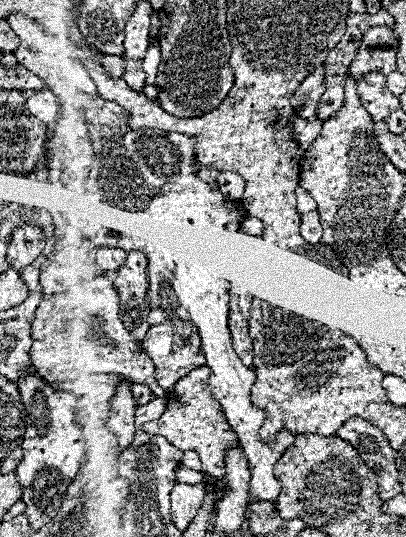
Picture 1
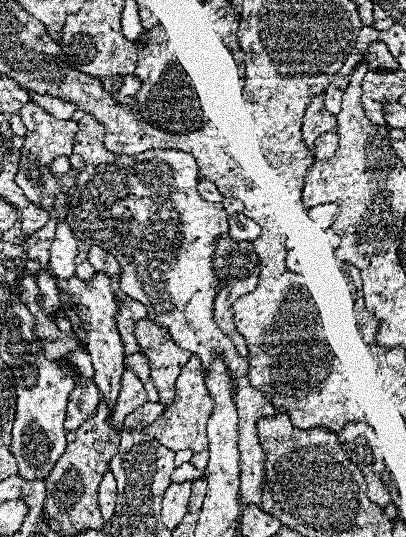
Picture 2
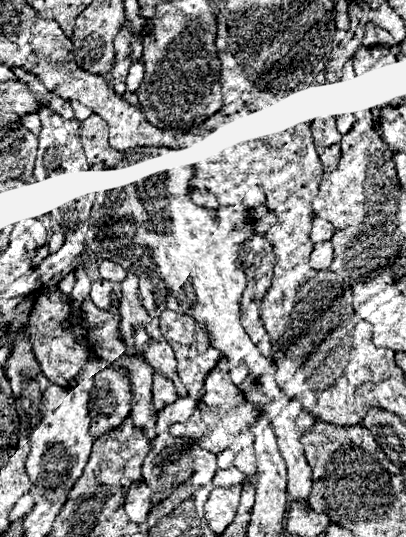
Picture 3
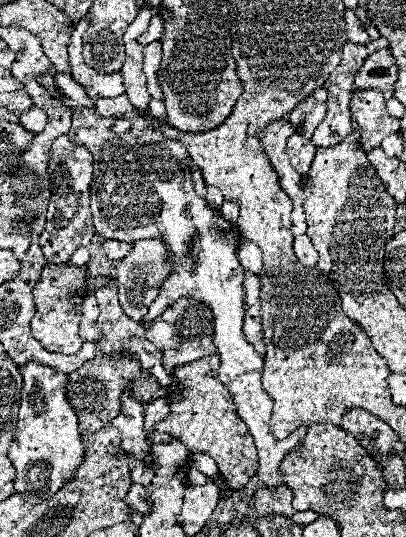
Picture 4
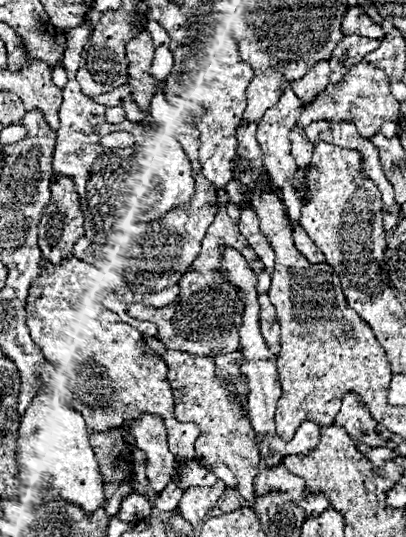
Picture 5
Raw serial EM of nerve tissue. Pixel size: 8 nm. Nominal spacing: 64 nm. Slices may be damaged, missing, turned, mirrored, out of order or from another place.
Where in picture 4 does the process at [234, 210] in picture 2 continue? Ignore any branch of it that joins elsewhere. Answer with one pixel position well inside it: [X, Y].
[230, 211]

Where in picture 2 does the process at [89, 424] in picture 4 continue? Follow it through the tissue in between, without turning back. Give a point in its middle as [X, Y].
[87, 398]

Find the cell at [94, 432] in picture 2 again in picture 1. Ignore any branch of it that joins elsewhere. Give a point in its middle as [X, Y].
[88, 513]

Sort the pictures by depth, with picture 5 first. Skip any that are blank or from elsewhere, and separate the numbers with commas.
5, 4, 1, 3, 2

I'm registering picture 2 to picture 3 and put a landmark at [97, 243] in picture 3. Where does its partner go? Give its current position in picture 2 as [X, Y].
[84, 230]

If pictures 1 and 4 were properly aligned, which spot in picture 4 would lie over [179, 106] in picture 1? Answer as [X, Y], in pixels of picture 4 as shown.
[182, 114]

